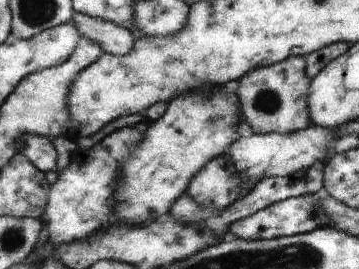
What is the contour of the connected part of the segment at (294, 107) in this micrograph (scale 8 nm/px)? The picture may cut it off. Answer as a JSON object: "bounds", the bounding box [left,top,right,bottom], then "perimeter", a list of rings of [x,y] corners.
{"bounds":[233,56,311,134],"perimeter":[[[291,56],[272,66],[249,70],[233,89],[238,98],[242,120],[256,134],[290,134],[311,125],[307,112],[307,94],[311,80],[305,74],[303,56]]]}

